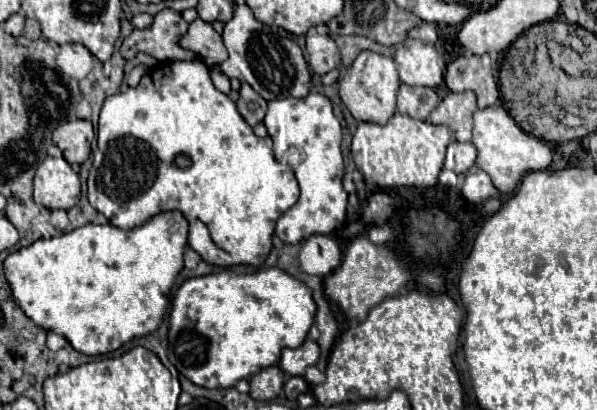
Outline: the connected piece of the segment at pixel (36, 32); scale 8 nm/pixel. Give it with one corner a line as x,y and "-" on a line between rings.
26,19
26,27
24,27
24,37
36,41
42,37
42,31
40,31
40,23
34,21
34,19

